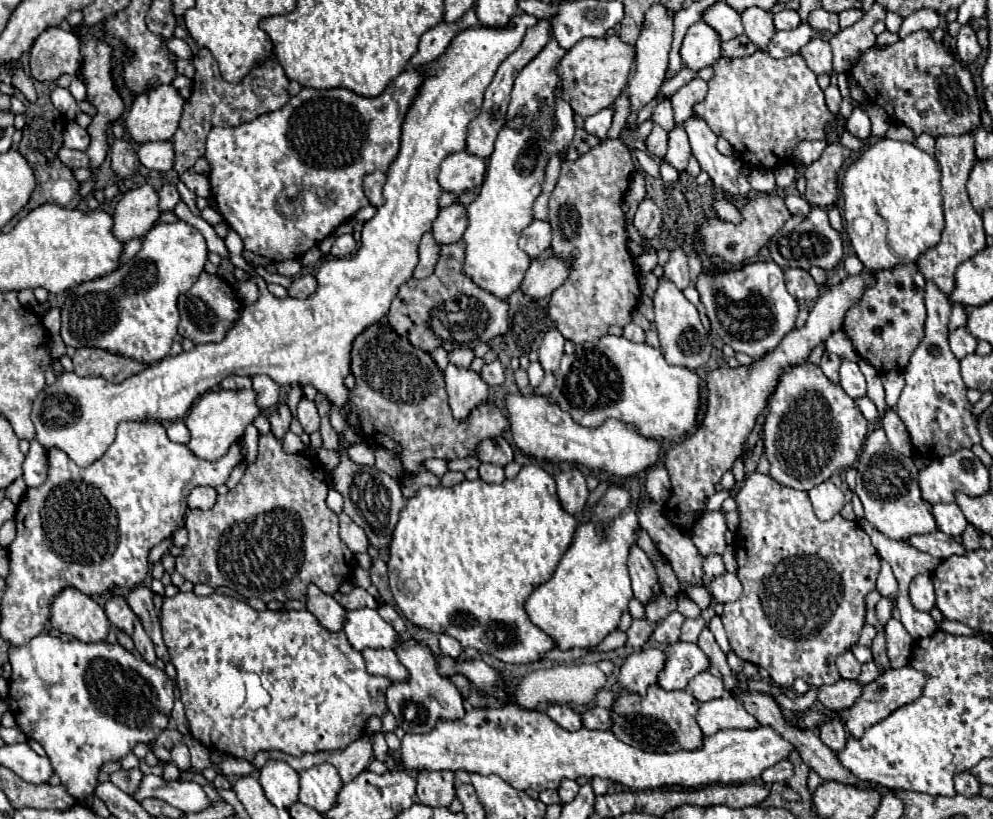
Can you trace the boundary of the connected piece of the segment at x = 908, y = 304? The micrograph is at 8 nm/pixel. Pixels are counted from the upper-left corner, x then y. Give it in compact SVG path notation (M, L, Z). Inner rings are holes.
M900 264L890 270L874 272L874 286L866 288L862 298L844 316L842 330L852 340L860 358L868 360L878 372L904 370L910 354L918 348L924 334L924 276L916 264Z

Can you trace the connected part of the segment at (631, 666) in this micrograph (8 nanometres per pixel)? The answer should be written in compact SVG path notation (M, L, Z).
M656 648L630 654L620 668L620 678L612 690L614 696L618 696L618 690L622 688L644 696L646 688L658 682L658 670L662 670L664 664L666 664L666 654Z

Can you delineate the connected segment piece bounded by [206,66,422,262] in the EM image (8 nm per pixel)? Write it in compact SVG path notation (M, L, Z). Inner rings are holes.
M410 66L376 98L364 98L344 88L302 88L300 94L292 96L288 104L276 112L262 114L236 128L212 128L206 138L210 188L224 222L240 234L244 248L274 262L300 258L330 236L342 222L350 220L362 206L368 206L370 202L362 192L362 178L376 170L386 172L390 162L398 156L400 126L420 82L420 72ZM400 100L406 100L404 108Z

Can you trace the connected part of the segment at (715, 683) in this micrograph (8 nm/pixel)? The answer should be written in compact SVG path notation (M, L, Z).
M700 672L696 674L690 684L688 684L688 690L694 694L694 698L698 702L708 702L708 700L714 700L714 698L722 698L726 694L724 690L724 684L720 678L712 676L710 672Z

